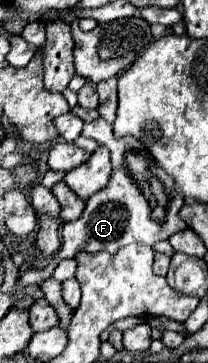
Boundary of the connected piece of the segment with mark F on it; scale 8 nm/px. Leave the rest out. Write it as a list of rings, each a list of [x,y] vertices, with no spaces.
[[[101,117],[85,123],[81,135],[95,139],[99,145],[105,145],[111,151],[113,173],[109,185],[87,199],[83,215],[63,225],[63,251],[59,249],[55,253],[55,259],[61,261],[67,257],[75,257],[77,251],[109,251],[111,255],[115,255],[121,247],[131,245],[133,241],[153,247],[155,243],[167,241],[171,235],[187,229],[185,221],[179,219],[179,209],[185,203],[183,195],[175,193],[175,183],[157,165],[157,161],[139,139],[131,135],[117,139],[111,125]]]

